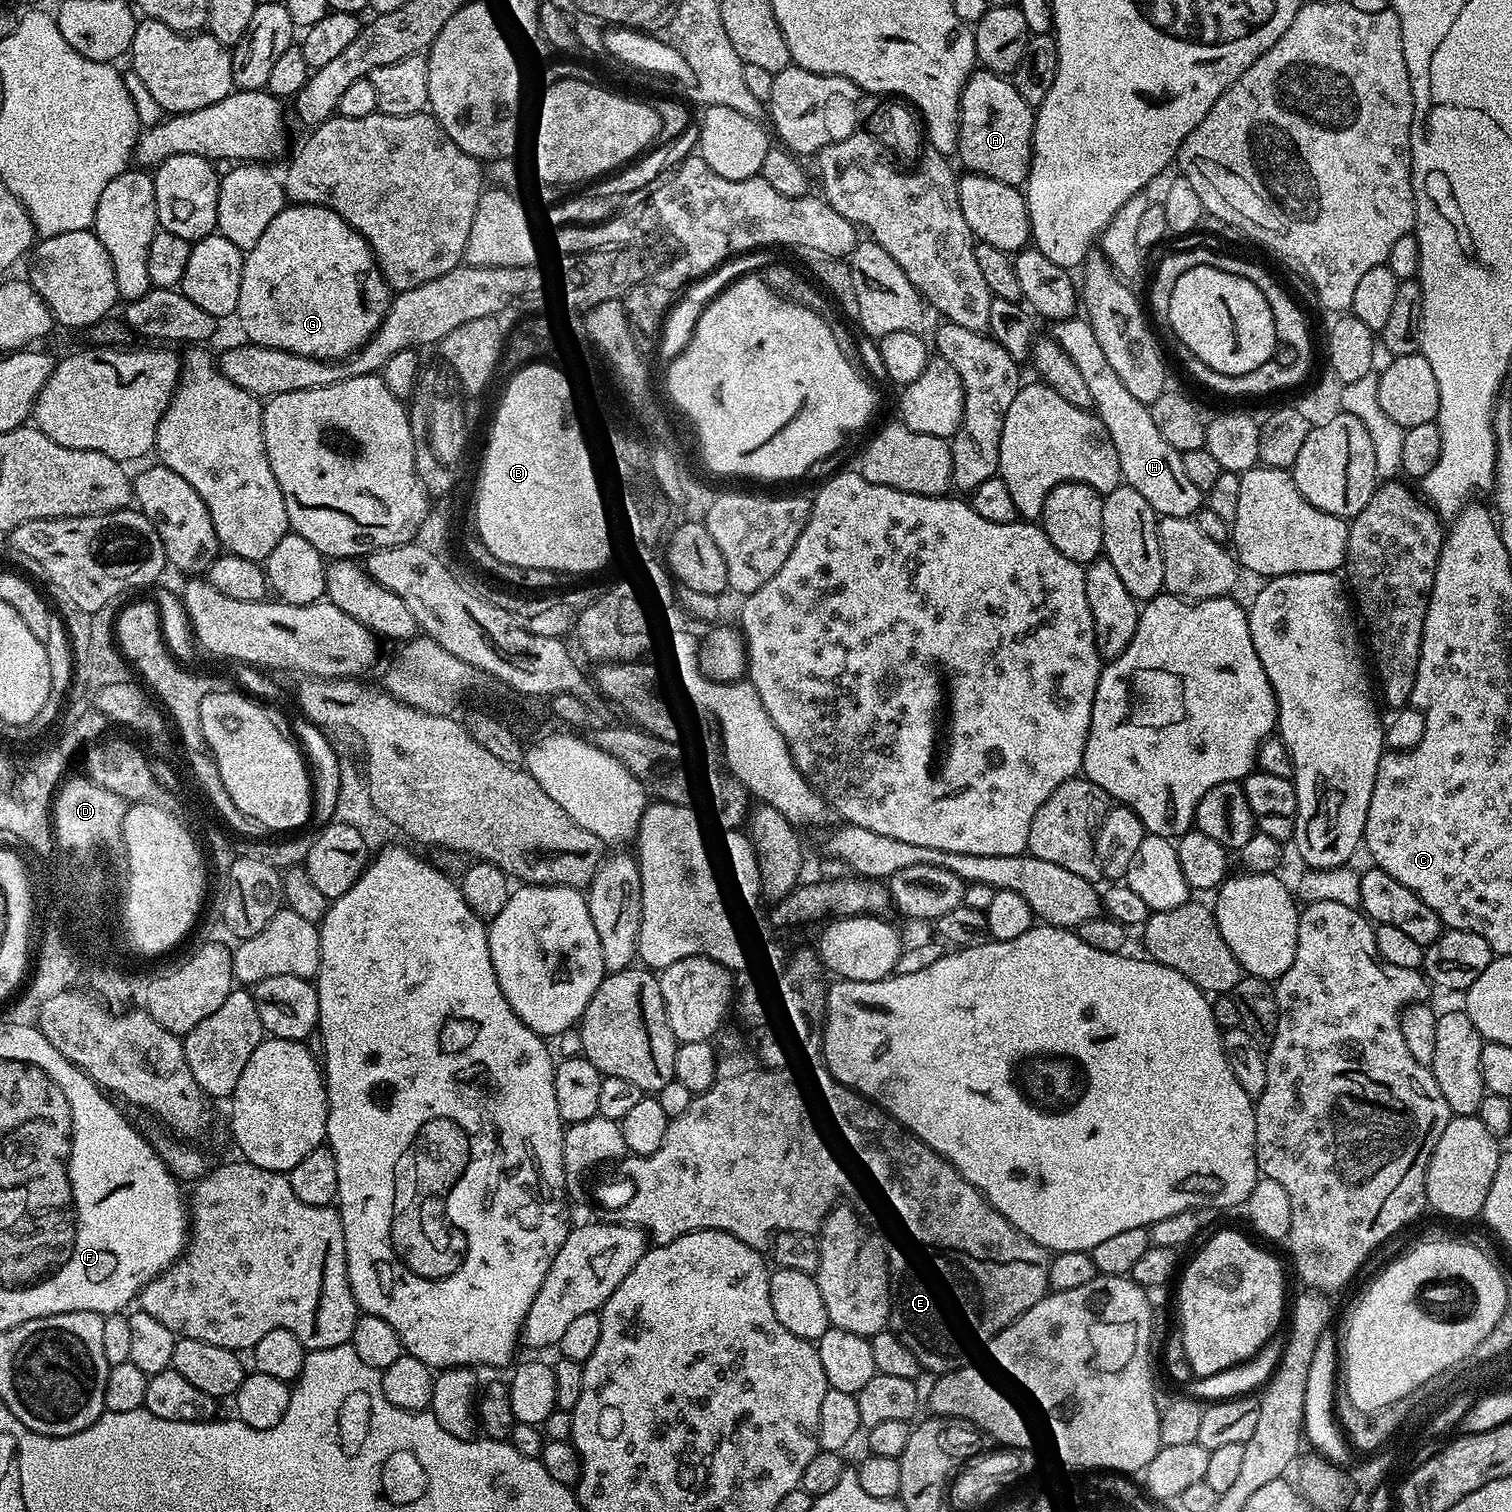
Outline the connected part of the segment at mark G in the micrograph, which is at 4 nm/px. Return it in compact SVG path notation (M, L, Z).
M289 203L266 226L262 238L254 242L252 248L247 249L244 265L242 266L242 278L238 290L238 306L234 313L235 319L240 319L240 328L245 332L247 339L253 344L261 344L274 350L286 350L290 354L300 354L306 358L315 360L340 360L349 356L354 350L358 350L372 336L376 327L384 318L384 309L390 299L390 289L384 282L380 269L373 257L371 248L360 235L345 222L337 212L329 208L322 208L314 204Z

